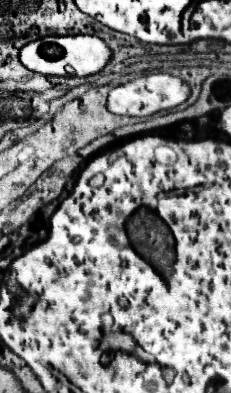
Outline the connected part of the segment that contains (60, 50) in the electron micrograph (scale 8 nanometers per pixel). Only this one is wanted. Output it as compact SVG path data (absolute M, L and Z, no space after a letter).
M46 36L34 42L28 42L20 54L20 62L38 74L44 76L90 76L100 72L110 60L110 48L98 36Z

